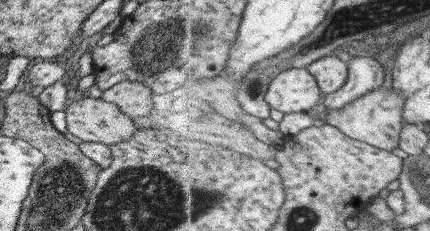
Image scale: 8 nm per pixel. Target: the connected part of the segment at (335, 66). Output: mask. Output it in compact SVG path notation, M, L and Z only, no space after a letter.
M334 54L314 61L307 68L316 76L325 94L338 91L347 82L349 76L349 64Z

